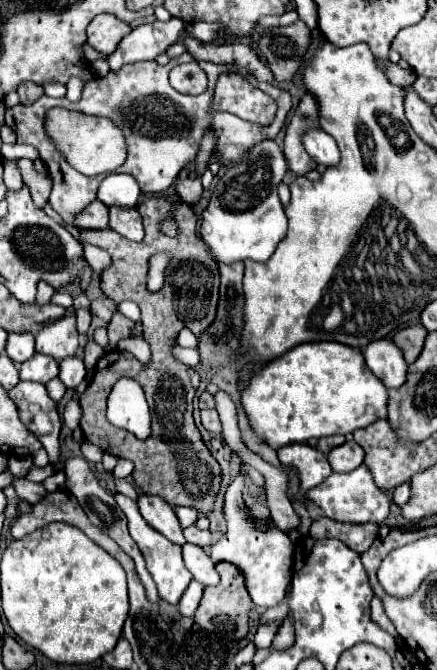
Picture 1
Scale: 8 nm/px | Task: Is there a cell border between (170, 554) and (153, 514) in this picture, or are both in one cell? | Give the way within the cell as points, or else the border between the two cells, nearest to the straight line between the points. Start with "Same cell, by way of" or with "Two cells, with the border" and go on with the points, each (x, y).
Two cells, with the border (136, 501), (138, 510), (144, 517), (144, 520), (154, 530), (168, 538), (170, 542), (181, 547)

